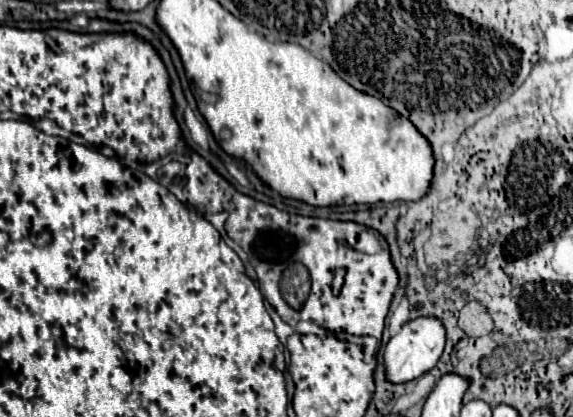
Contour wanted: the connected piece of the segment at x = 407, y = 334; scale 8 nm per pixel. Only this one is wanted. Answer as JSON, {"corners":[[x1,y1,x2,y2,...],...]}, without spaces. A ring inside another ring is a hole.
{"corners":[[421,316,415,320,409,320,401,326,401,330,389,340,385,348,385,366,387,366,387,380,391,382,409,382,413,378,419,378,421,374,429,372,441,352,445,348,445,326,439,318]]}

